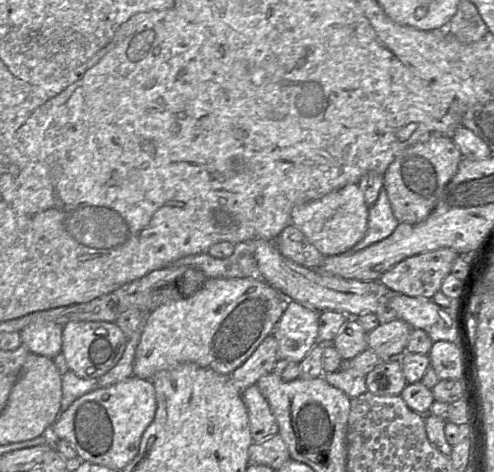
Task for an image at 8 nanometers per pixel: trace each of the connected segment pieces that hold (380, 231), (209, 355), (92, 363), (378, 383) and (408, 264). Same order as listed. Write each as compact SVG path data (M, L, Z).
M384 187L377 200L369 207L368 226L363 239L348 252L357 252L390 236L399 225L393 214L388 194Z
M258 276L208 278L194 295L163 304L147 315L135 352L133 376L151 380L157 372L183 363L231 375L273 332L287 302Z
M72 321L63 326L62 353L69 370L84 379L99 378L113 368L123 355L127 337L115 322Z
M400 358L385 361L366 375L368 391L378 396L400 395L407 384Z
M441 248L408 257L393 268L382 274L378 281L391 290L410 297L433 298L434 294L441 290L443 280L451 273L454 261L459 253L451 248Z

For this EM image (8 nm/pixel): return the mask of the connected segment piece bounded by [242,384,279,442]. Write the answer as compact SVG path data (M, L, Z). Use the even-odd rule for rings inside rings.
M257 384L242 391L242 399L247 408L250 433L254 442L263 441L279 432L279 425Z

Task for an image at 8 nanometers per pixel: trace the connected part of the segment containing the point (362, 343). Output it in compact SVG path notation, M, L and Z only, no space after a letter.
M349 317L341 326L332 344L345 360L351 360L368 348L368 332L355 317Z

